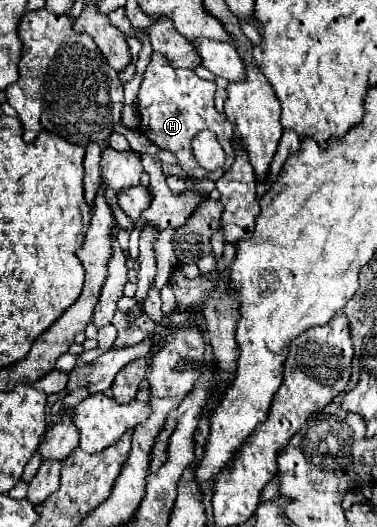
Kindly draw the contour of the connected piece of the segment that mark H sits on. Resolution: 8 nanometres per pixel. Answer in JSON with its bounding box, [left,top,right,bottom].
[139,53,233,181]

